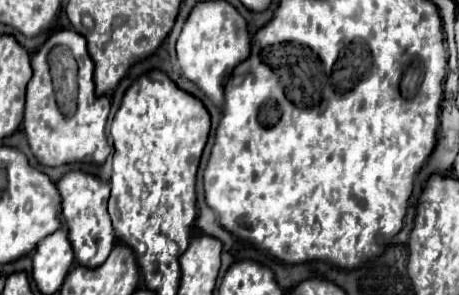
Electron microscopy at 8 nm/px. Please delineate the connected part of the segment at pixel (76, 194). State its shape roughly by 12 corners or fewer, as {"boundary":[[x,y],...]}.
{"boundary":[[75,170],[59,180],[75,262],[101,266],[115,246],[111,186]]}

